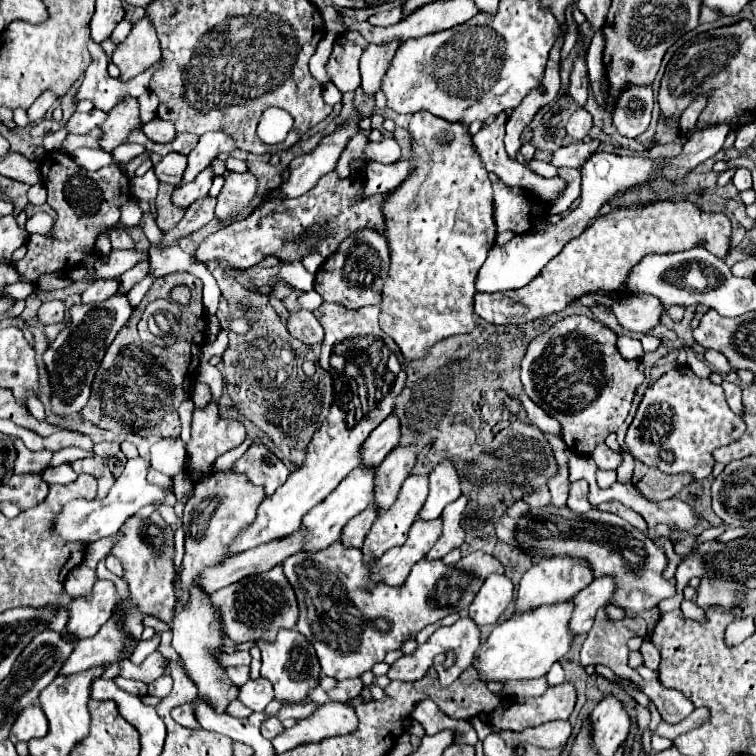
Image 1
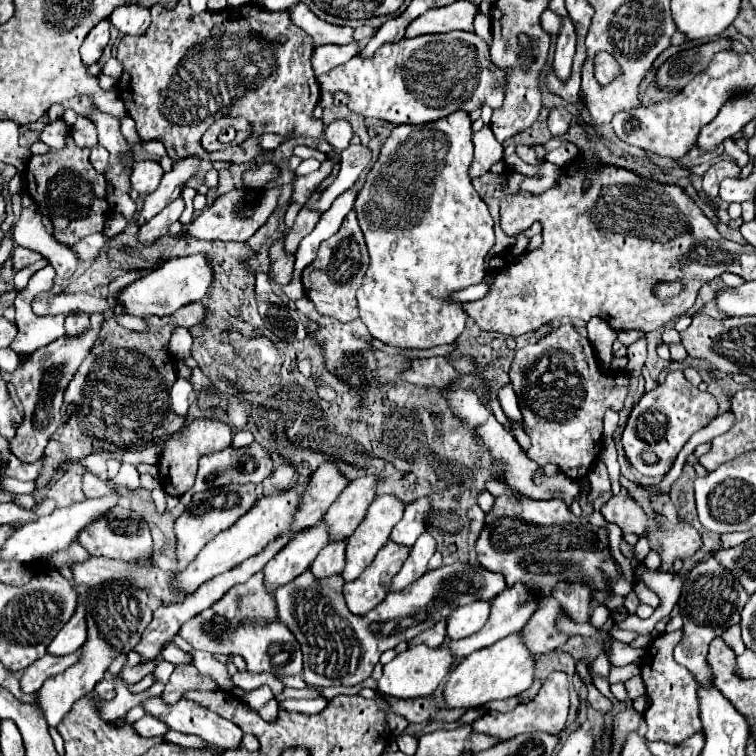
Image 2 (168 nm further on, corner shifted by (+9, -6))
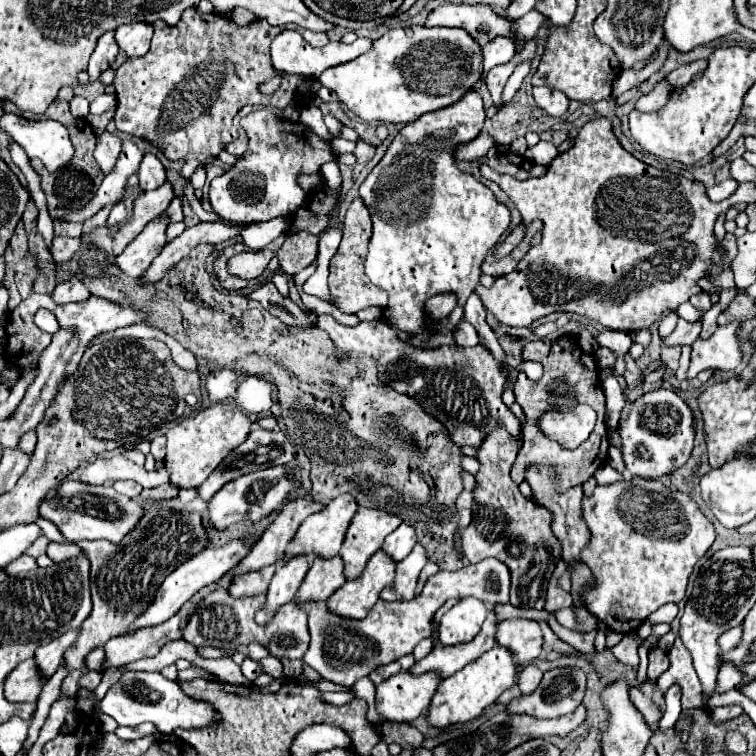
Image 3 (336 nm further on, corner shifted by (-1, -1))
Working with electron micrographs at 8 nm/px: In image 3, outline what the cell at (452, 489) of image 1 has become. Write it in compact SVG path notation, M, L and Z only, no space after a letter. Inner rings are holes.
M402 523L392 535L386 537L382 549L394 557L396 561L402 561L404 557L408 557L408 553L412 551L412 547L416 545L416 531L412 525Z

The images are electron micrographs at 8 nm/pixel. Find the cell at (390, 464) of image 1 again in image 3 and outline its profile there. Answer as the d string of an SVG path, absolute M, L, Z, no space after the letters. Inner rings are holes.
M344 493L330 501L322 511L310 515L296 533L296 541L288 545L288 557L294 555L322 555L334 557L340 553L346 531L360 509L358 501Z

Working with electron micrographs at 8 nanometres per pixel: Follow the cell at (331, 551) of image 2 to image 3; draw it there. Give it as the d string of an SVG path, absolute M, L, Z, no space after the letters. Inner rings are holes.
M316 555L312 561L312 569L308 571L304 583L296 593L296 601L304 605L308 601L328 599L338 587L342 587L344 581L344 561L340 555L330 559Z

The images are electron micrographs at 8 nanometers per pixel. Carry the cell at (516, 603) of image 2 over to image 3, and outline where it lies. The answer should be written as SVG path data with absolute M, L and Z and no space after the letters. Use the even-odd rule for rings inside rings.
M490 609L480 633L472 641L460 645L436 645L422 661L416 661L416 665L410 671L416 675L426 671L440 671L442 677L454 675L464 665L472 663L474 659L478 659L482 653L496 645L496 631L498 631L496 611Z

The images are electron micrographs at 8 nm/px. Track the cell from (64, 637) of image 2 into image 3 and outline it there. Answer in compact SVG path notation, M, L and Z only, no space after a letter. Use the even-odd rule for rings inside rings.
M72 629L64 635L60 635L58 639L40 645L40 649L36 649L36 663L40 665L40 671L44 671L46 677L52 677L54 671L62 665L62 657L66 653L66 649L78 639L80 629Z

